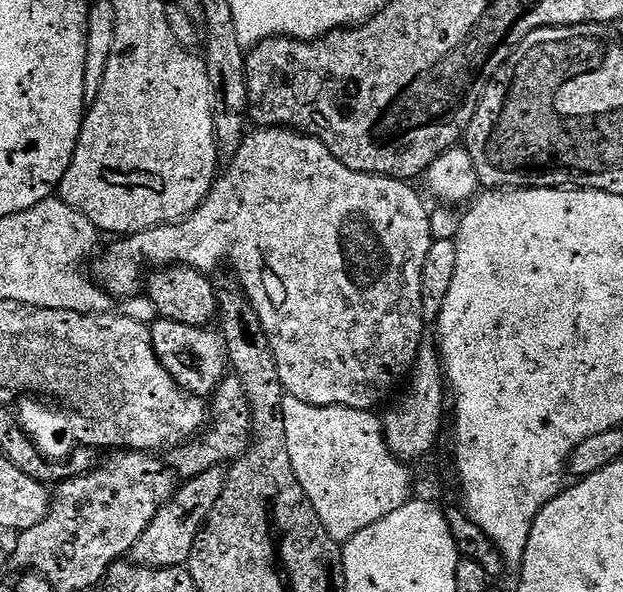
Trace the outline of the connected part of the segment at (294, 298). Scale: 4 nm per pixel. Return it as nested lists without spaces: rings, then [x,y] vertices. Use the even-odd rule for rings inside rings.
[[[258,129],[255,135],[247,134],[242,140],[240,149],[229,160],[226,172],[223,170],[217,176],[216,182],[202,202],[191,215],[187,215],[181,223],[171,223],[164,227],[153,227],[147,231],[137,231],[135,235],[119,238],[118,242],[118,269],[112,273],[114,285],[108,288],[107,295],[118,299],[130,299],[134,294],[141,292],[144,287],[144,274],[142,267],[149,269],[165,269],[167,267],[191,267],[194,271],[211,273],[217,267],[227,263],[234,267],[237,286],[256,309],[256,317],[260,317],[260,325],[268,337],[268,345],[274,354],[276,369],[280,373],[282,390],[289,398],[299,399],[313,407],[347,407],[357,411],[368,411],[377,408],[377,403],[401,381],[411,374],[414,362],[418,356],[418,348],[424,342],[422,336],[422,274],[426,271],[426,258],[430,255],[430,219],[426,216],[426,207],[418,200],[413,186],[407,185],[404,189],[404,201],[398,205],[398,217],[392,213],[392,187],[399,180],[392,179],[377,173],[363,173],[354,171],[354,203],[350,203],[350,195],[346,195],[346,187],[342,187],[342,179],[330,171],[330,167],[338,167],[341,161],[333,157],[324,157],[323,146],[319,139],[312,139],[309,135],[291,133],[286,129]],[[342,211],[352,211],[350,219],[342,217]],[[354,226],[360,229],[362,235],[378,235],[384,239],[384,287],[382,295],[354,295]]]

